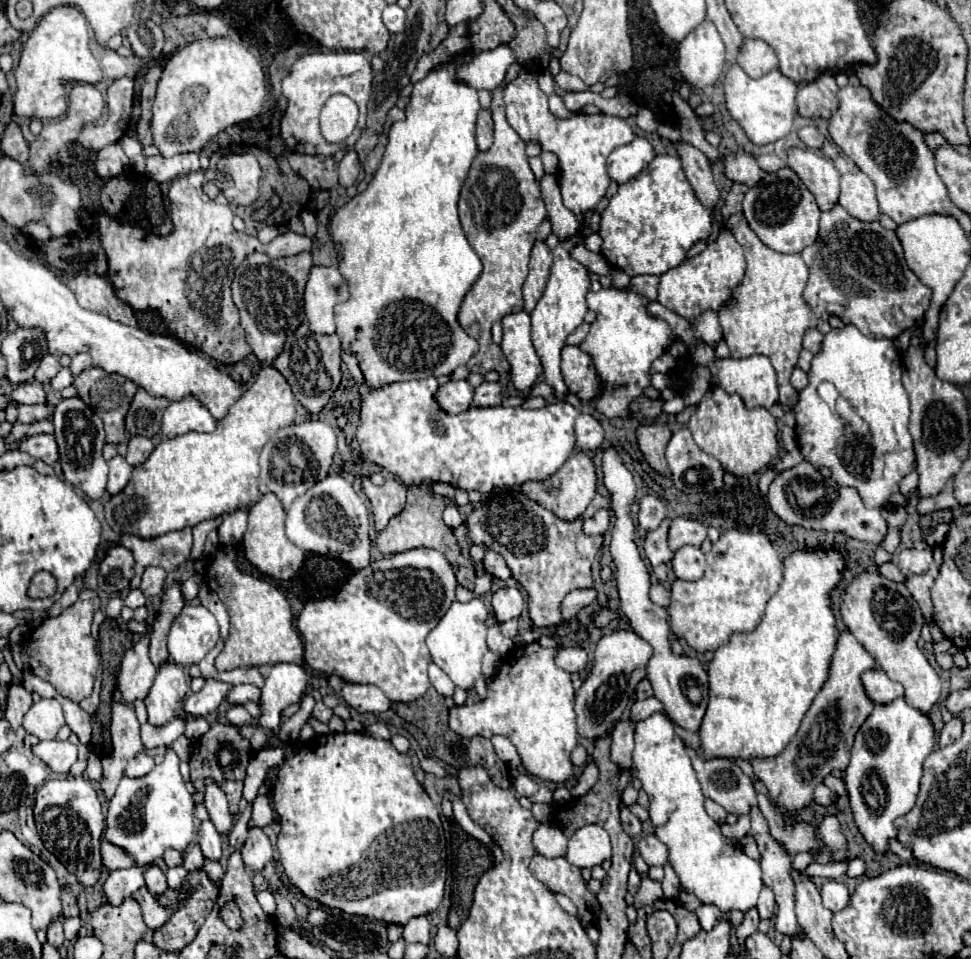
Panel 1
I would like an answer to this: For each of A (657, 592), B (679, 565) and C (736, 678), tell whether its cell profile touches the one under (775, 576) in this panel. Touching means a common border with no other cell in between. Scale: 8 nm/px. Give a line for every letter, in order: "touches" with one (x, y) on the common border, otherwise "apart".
A: touches (669, 597)
B: touches (701, 576)
C: touches (763, 612)

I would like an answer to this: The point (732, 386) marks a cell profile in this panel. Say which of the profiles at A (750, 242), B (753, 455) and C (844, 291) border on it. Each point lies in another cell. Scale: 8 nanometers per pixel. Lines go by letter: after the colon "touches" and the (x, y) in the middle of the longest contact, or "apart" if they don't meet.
A: touches (771, 365)
B: touches (739, 397)
C: apart

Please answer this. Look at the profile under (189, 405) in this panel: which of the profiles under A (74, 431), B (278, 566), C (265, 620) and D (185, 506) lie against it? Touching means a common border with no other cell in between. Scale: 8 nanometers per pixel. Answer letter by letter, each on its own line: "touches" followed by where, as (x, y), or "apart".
A: apart
B: apart
C: apart
D: touches (191, 431)

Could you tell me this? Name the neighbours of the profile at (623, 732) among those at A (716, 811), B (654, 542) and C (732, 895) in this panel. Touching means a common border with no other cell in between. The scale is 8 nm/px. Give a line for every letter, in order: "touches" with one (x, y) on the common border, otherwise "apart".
A: apart
B: apart
C: touches (633, 745)

